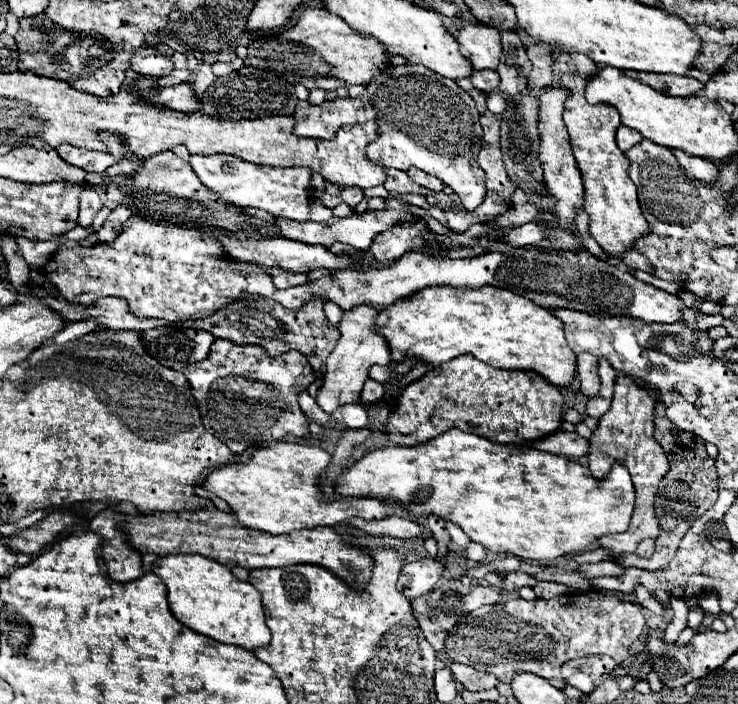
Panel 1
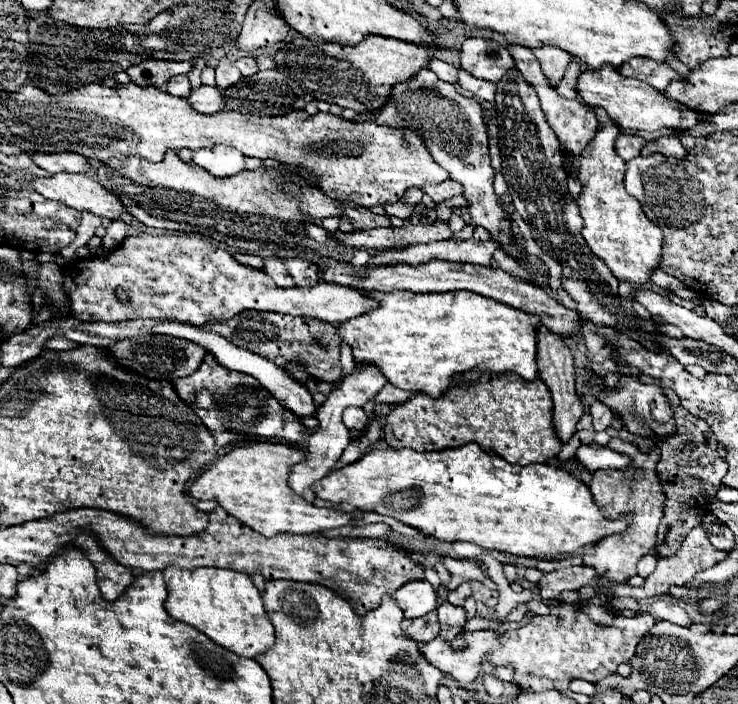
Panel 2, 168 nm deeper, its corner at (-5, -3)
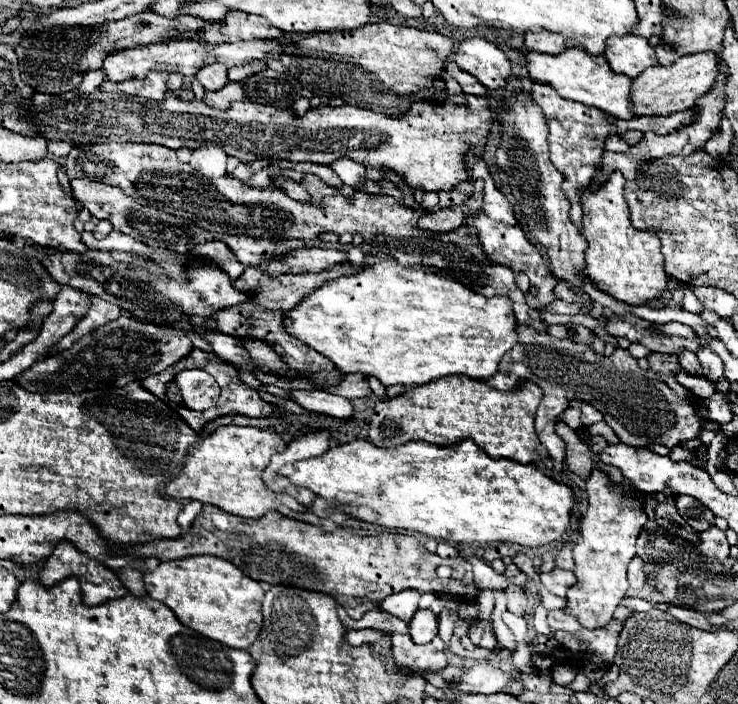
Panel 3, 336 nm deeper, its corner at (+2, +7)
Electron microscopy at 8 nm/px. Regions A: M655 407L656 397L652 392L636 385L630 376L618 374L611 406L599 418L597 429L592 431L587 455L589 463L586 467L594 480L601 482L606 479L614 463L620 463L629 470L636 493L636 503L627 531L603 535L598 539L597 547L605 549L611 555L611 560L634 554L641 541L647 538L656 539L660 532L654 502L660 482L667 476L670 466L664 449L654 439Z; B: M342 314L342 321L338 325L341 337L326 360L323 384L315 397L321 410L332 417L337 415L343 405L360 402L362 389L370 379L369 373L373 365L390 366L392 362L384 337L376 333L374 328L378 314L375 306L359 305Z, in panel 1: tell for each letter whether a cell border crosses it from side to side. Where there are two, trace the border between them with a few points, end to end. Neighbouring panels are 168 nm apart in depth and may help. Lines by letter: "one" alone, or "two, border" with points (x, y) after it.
A: one
B: one

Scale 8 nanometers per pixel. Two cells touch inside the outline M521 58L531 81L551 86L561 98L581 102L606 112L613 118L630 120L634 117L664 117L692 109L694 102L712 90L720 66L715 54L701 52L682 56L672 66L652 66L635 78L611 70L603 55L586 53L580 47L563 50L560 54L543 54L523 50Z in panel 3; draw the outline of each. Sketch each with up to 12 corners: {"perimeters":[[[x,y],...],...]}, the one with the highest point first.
{"perimeters":[[[574,47],[523,50],[528,78],[561,98],[634,118],[632,78]],[[715,54],[682,56],[632,79],[634,117],[692,109],[712,90]]]}

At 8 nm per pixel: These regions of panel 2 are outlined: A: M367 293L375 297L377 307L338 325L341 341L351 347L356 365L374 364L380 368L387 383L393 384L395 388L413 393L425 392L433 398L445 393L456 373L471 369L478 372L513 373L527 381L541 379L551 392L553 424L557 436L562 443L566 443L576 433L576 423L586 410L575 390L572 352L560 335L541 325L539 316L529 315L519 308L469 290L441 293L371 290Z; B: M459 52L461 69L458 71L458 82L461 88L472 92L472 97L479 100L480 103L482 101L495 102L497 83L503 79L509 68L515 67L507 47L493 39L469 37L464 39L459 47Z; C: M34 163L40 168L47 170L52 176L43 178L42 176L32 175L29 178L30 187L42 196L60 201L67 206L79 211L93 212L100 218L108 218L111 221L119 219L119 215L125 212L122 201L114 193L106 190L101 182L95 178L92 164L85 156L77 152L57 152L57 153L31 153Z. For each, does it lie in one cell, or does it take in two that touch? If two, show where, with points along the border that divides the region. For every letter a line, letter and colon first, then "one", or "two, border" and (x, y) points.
A: two, border (541, 325), (536, 329), (536, 362), (539, 378)
B: two, border (460, 69), (467, 71), (477, 78), (496, 83)
C: two, border (91, 174), (59, 171), (52, 175)

